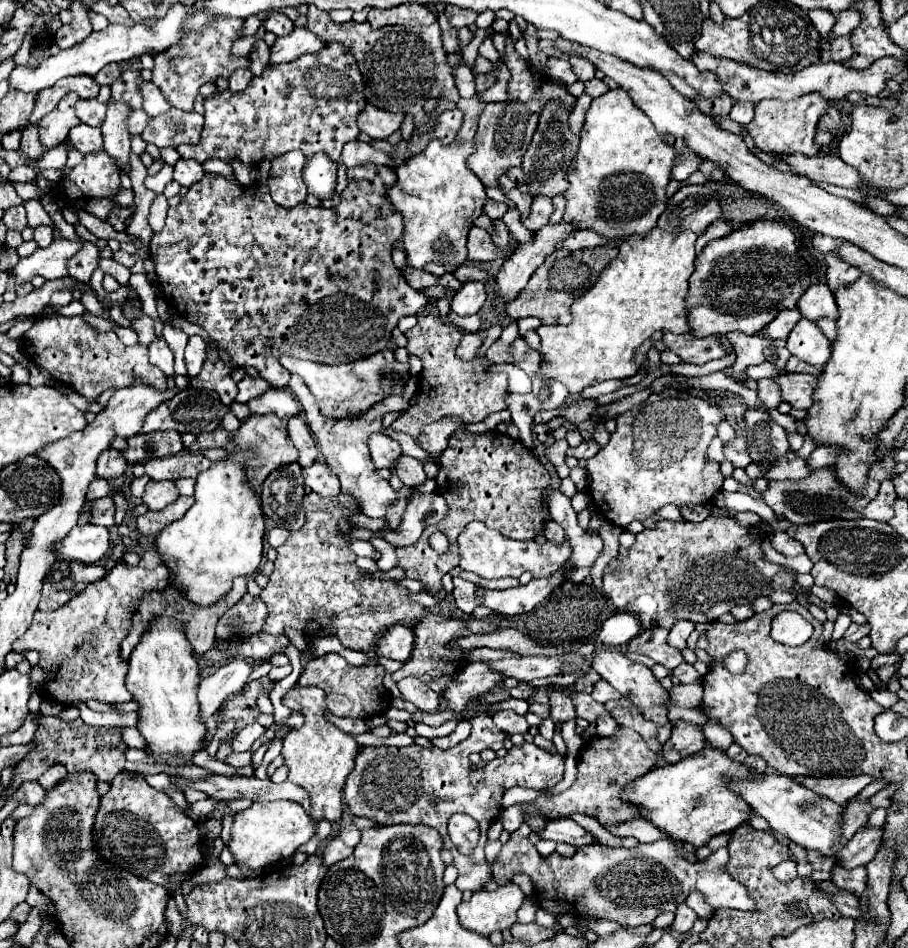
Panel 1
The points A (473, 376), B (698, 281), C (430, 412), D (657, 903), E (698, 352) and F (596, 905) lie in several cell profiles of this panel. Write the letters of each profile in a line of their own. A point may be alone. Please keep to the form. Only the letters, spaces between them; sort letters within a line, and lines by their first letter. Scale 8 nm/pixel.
A C
B
D F
E

